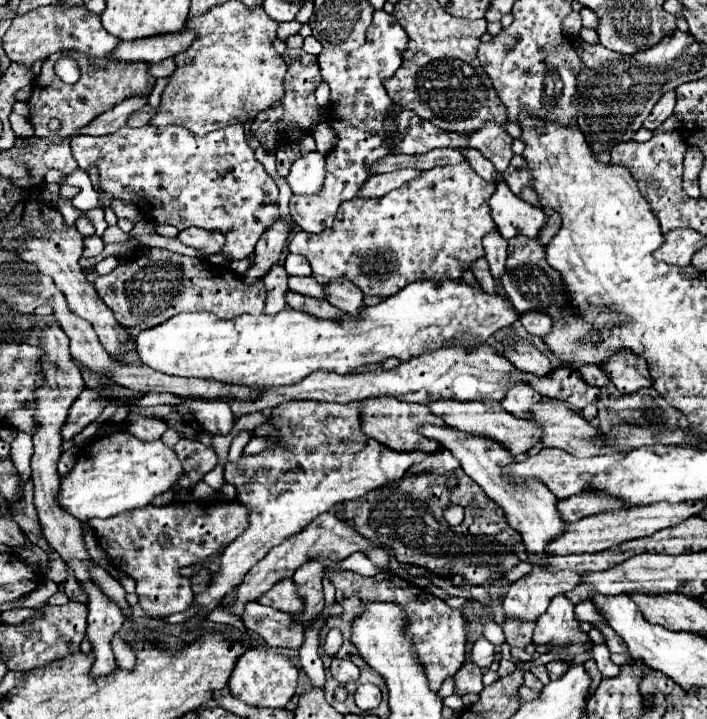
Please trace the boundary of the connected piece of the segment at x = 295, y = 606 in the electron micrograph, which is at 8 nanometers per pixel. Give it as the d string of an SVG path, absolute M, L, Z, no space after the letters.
M292 579L280 581L280 585L276 585L276 589L270 589L264 597L260 597L260 603L286 611L286 613L292 613L292 615L304 613L304 599L298 595L296 583Z

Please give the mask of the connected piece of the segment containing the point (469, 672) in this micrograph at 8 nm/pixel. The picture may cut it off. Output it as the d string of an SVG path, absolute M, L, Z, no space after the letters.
M470 659L466 661L466 665L460 667L460 671L454 675L456 679L456 687L454 687L454 693L456 695L464 695L464 693L480 693L484 689L482 685L482 669L472 663Z

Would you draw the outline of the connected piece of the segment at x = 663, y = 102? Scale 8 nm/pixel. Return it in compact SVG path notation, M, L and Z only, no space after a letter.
M666 91L666 93L662 95L662 99L658 101L658 105L654 107L654 111L650 113L648 121L644 121L644 127L652 129L652 131L654 131L656 127L660 127L660 125L672 115L674 105L676 105L676 91Z

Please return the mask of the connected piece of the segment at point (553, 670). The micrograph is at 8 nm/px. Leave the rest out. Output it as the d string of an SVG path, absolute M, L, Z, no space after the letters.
M550 661L550 663L546 665L546 669L548 669L550 679L554 681L554 679L560 679L560 677L568 671L568 665L566 665L564 661Z

